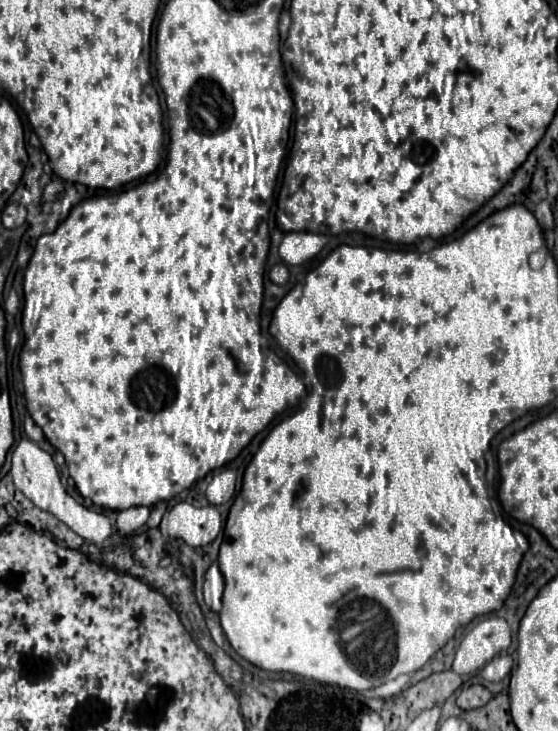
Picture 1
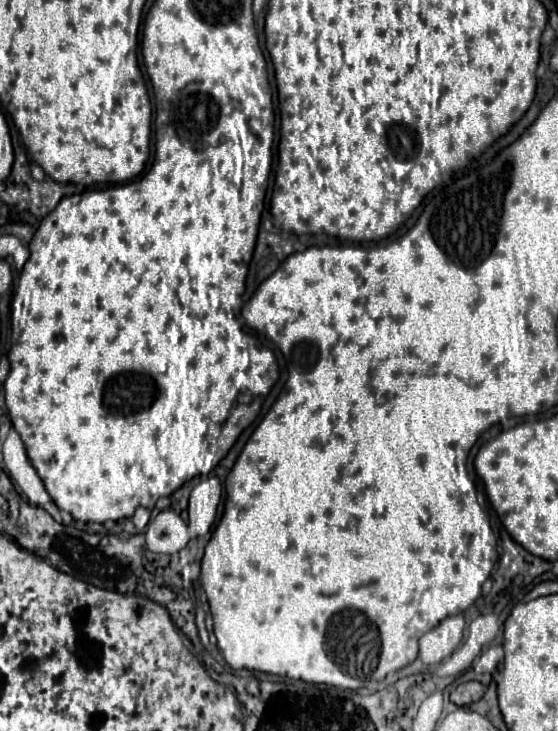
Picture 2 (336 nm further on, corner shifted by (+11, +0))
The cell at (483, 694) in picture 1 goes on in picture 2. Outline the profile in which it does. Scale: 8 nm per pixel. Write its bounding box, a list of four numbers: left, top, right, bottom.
[450,681,484,707]

